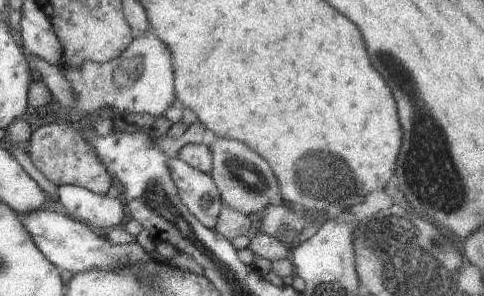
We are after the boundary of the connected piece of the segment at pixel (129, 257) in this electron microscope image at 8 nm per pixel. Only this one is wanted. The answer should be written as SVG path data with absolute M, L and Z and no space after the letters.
M41 209L29 214L17 213L17 216L23 228L27 230L27 234L31 236L33 244L39 248L39 252L59 270L69 270L75 274L93 270L93 268L99 268L99 270L115 270L119 266L133 268L151 259L139 243L115 246L107 242L102 233L93 232L88 225L79 224L61 213Z

